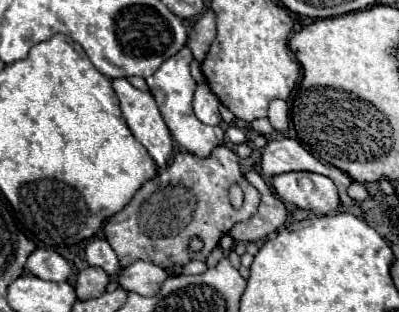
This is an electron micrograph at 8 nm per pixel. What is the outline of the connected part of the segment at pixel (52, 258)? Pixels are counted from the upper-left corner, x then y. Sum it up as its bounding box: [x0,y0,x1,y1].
[27,248,71,282]

